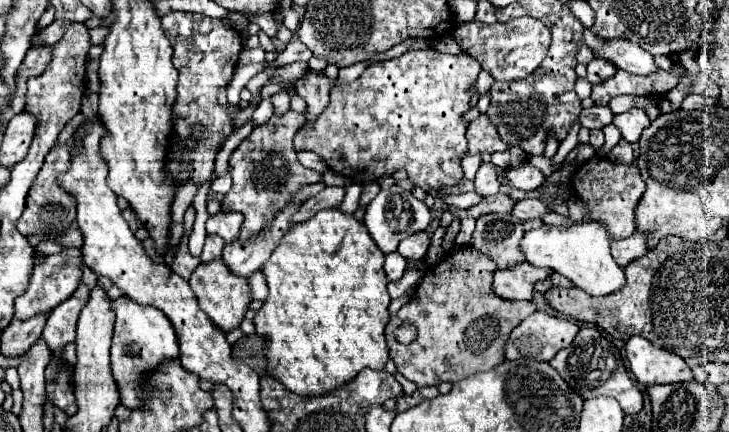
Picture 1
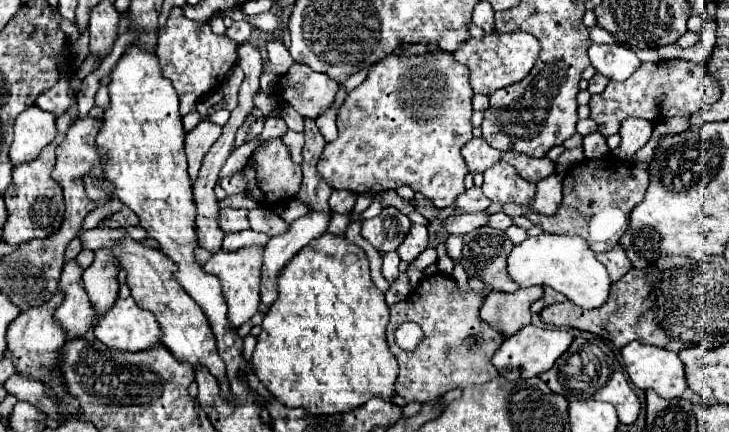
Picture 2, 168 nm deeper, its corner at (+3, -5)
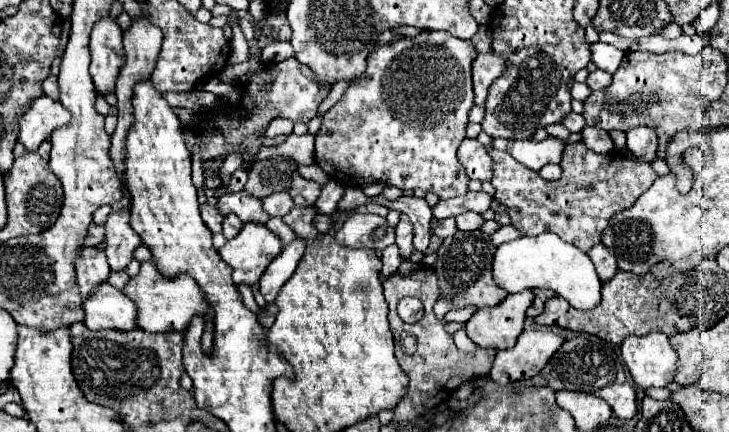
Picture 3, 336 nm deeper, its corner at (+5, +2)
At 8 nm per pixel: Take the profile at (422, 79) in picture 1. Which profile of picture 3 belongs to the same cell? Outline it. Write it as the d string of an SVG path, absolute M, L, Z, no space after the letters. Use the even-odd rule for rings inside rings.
M420 32L418 36L414 38L400 38L400 40L394 40L392 44L384 44L384 46L378 46L370 56L368 56L368 68L364 72L364 76L350 84L350 88L342 94L342 98L324 114L322 118L322 126L320 126L320 132L316 134L316 152L314 152L314 158L316 158L316 164L332 178L336 180L338 184L342 186L356 186L356 188L362 188L366 184L372 184L372 182L382 182L382 184L388 184L388 186L396 186L396 188L402 188L402 190L416 190L416 188L422 188L424 192L434 192L438 194L442 200L446 198L454 198L454 196L462 196L468 192L468 174L466 170L462 168L462 164L458 162L456 158L456 150L460 146L460 142L466 138L466 126L468 126L468 112L474 104L474 92L472 92L472 62L474 58L478 56L472 40L460 40L448 32Z

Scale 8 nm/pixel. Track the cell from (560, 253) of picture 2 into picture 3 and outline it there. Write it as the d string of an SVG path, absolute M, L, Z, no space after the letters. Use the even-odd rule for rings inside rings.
M542 232L538 236L520 236L498 246L492 262L492 274L496 286L502 286L508 294L548 288L570 302L570 306L576 310L590 310L600 304L602 282L598 280L588 254L578 250L574 244L566 244L562 238L550 232Z

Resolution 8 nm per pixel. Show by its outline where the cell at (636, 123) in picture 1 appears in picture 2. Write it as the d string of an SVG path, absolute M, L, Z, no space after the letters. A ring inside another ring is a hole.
M628 117L620 125L620 137L622 137L622 143L614 151L614 155L624 161L632 159L634 153L642 149L648 143L648 139L652 137L652 125L650 121L644 121L640 117Z

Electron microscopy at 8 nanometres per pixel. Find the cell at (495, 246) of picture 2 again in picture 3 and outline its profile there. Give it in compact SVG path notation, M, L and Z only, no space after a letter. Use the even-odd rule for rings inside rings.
M480 230L456 232L454 236L444 238L440 248L436 250L438 258L432 268L438 274L440 298L450 298L452 310L460 310L464 306L474 306L476 310L490 308L490 306L498 306L508 296L506 290L494 286L494 280L492 280L494 252L496 252L496 246L492 244L490 236L482 234Z

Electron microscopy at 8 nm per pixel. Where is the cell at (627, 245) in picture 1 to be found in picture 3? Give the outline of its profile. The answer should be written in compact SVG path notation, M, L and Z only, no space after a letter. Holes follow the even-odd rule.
M596 244L596 246L588 252L588 256L590 256L590 260L594 262L594 268L596 268L596 272L598 272L598 278L600 278L602 282L608 282L608 280L618 272L618 268L616 268L616 258L606 250L606 246Z

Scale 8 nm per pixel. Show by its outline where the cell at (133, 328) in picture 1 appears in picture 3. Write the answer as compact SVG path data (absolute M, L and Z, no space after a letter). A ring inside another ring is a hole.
M102 282L94 288L94 292L82 302L84 308L84 324L90 330L134 330L136 328L136 306L132 306L130 298L122 294L122 290Z

